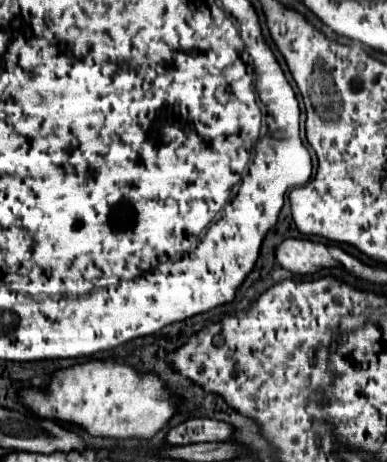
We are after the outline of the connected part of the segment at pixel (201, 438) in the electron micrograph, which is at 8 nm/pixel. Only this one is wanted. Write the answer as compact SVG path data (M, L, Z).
M191 418L169 430L169 444L195 444L195 442L217 442L233 438L235 428L227 422L211 420L211 418Z

